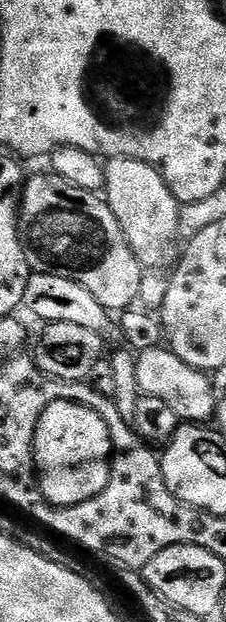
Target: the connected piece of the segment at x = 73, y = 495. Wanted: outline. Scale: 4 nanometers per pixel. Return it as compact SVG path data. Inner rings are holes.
M54 401L38 420L34 436L35 470L42 495L51 506L79 506L100 495L111 478L114 446L104 420L85 405Z

